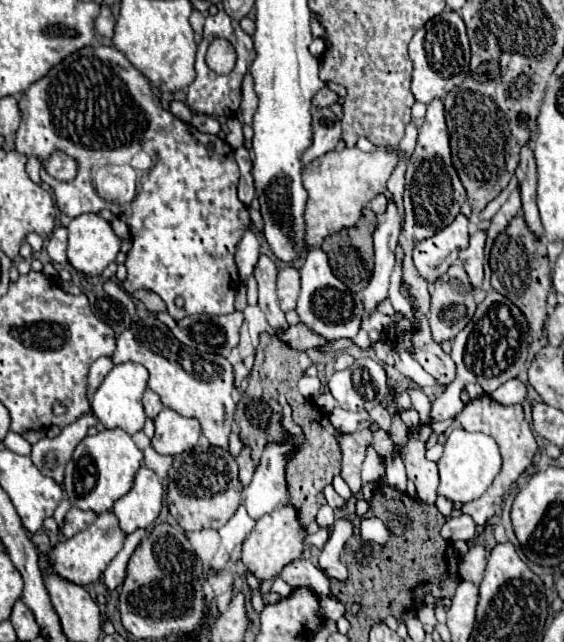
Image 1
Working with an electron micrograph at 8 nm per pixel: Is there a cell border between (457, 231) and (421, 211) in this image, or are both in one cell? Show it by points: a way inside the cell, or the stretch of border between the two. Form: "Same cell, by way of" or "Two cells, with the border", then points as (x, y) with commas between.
Two cells, with the border (429, 284), (417, 273), (416, 267), (412, 262), (414, 244), (435, 235), (437, 231), (453, 223), (455, 217), (460, 213)

